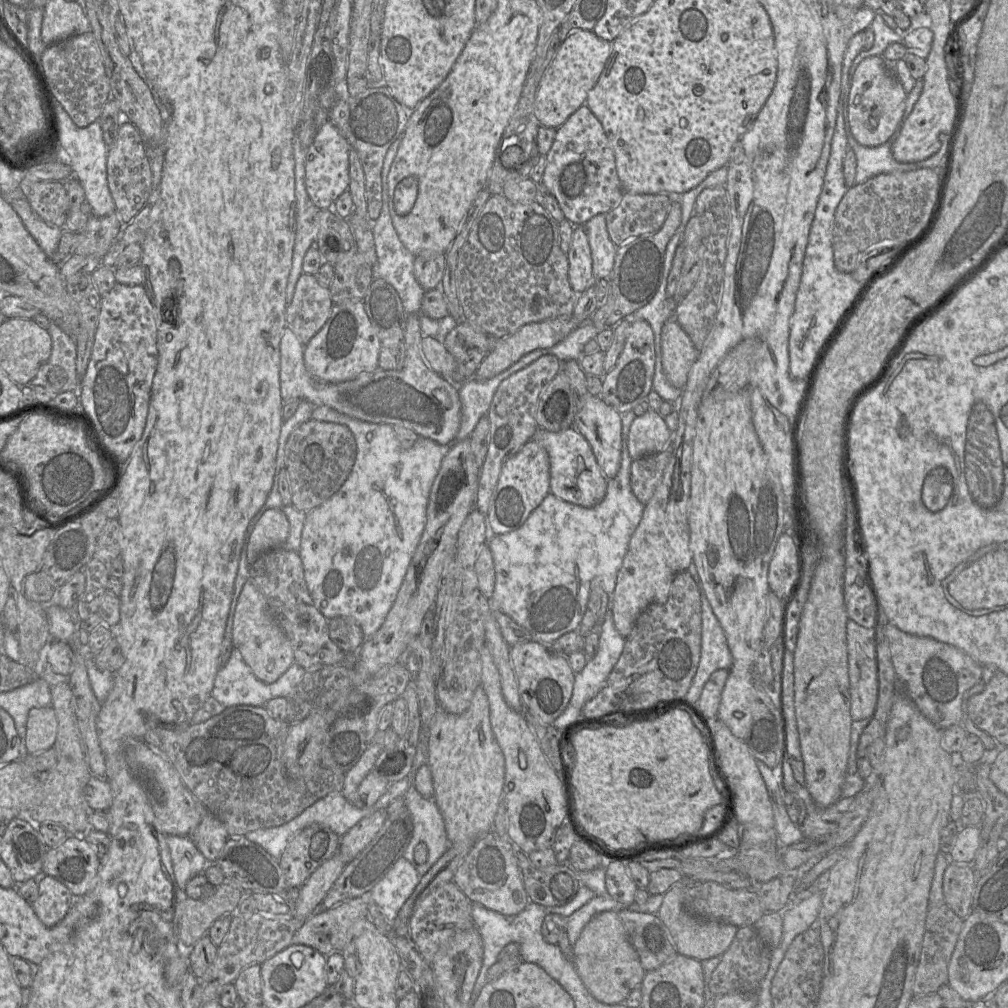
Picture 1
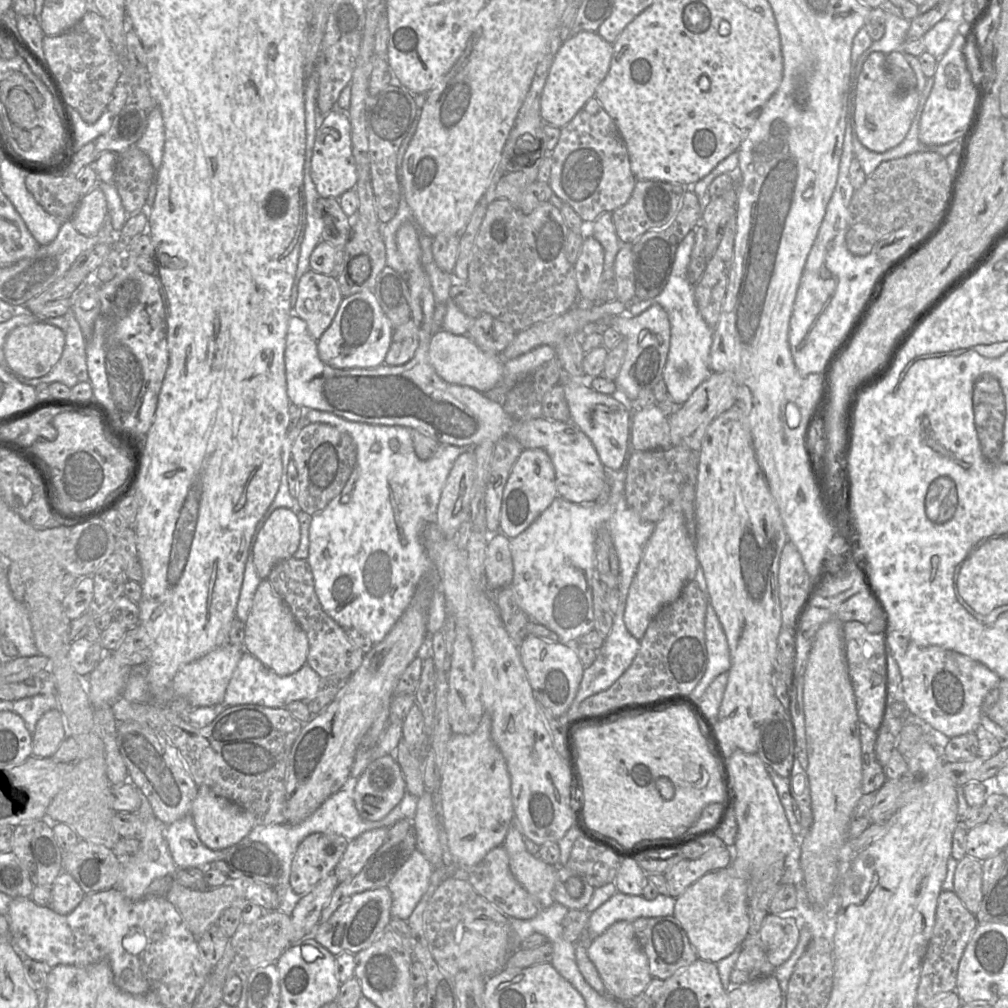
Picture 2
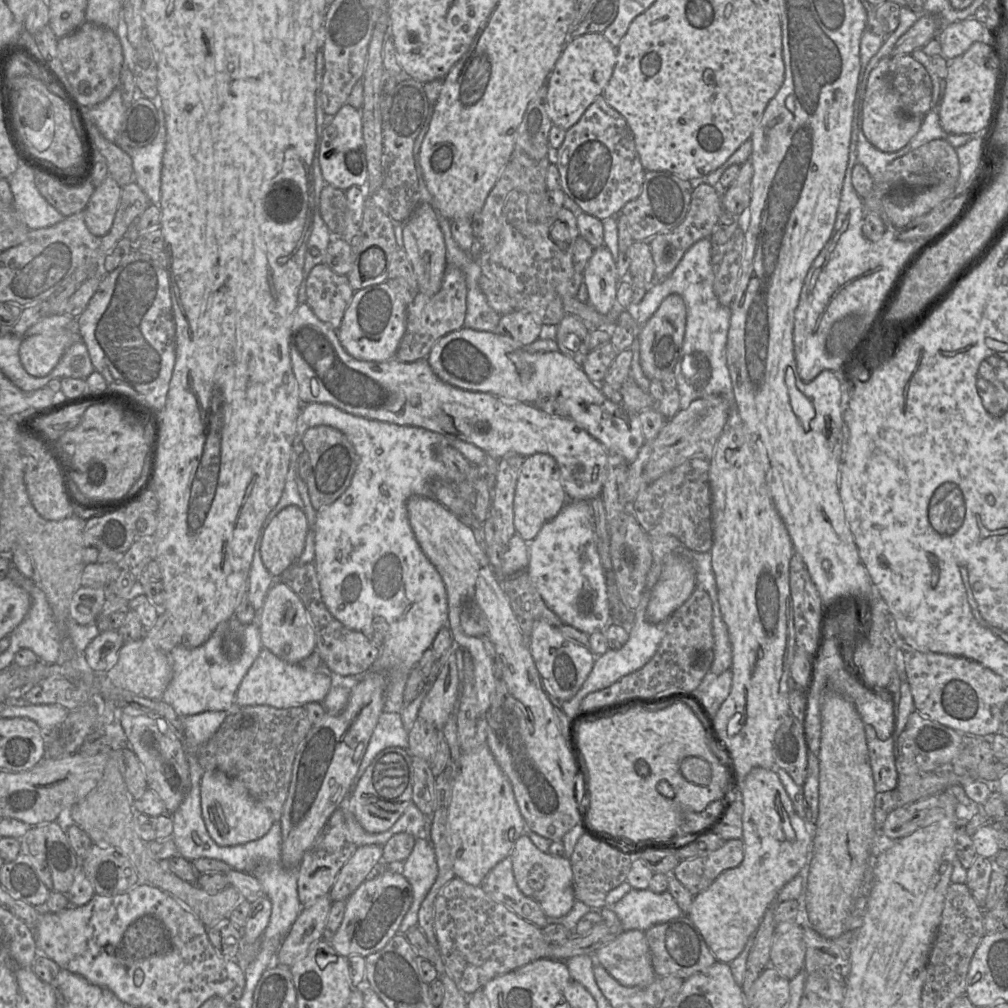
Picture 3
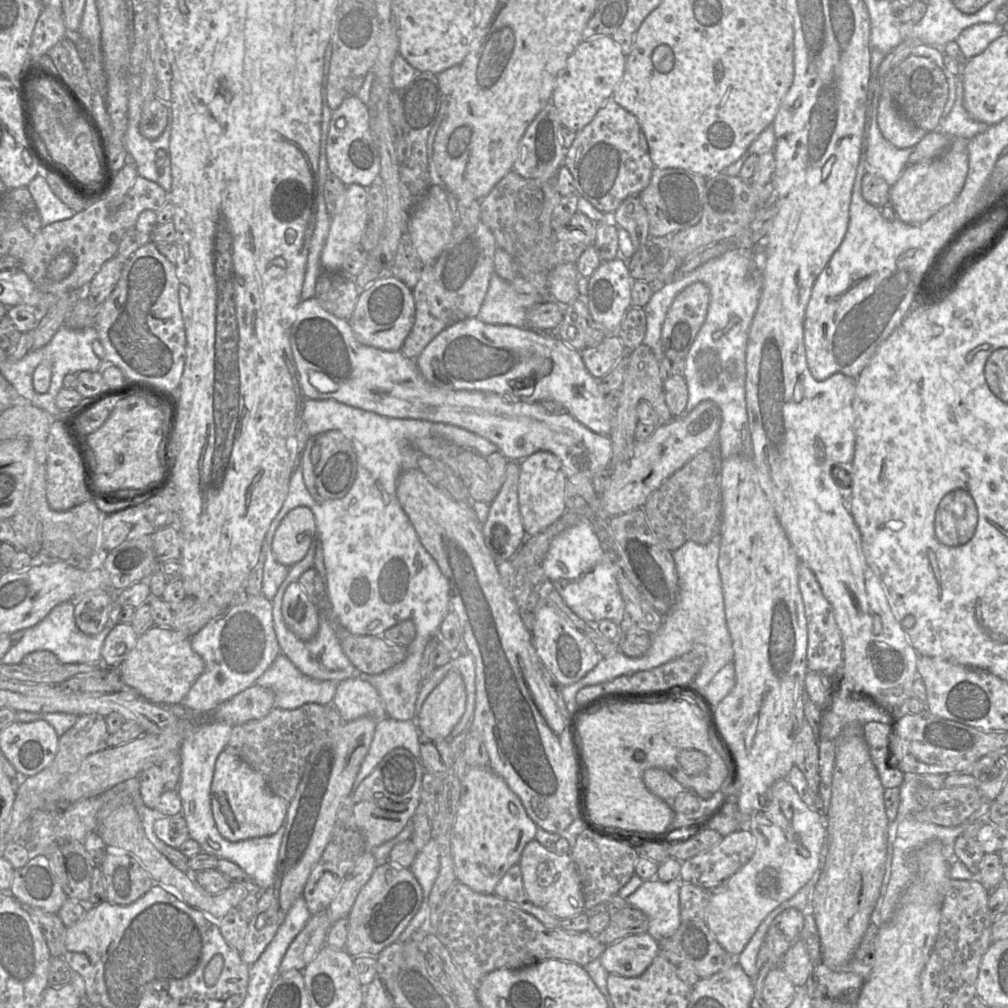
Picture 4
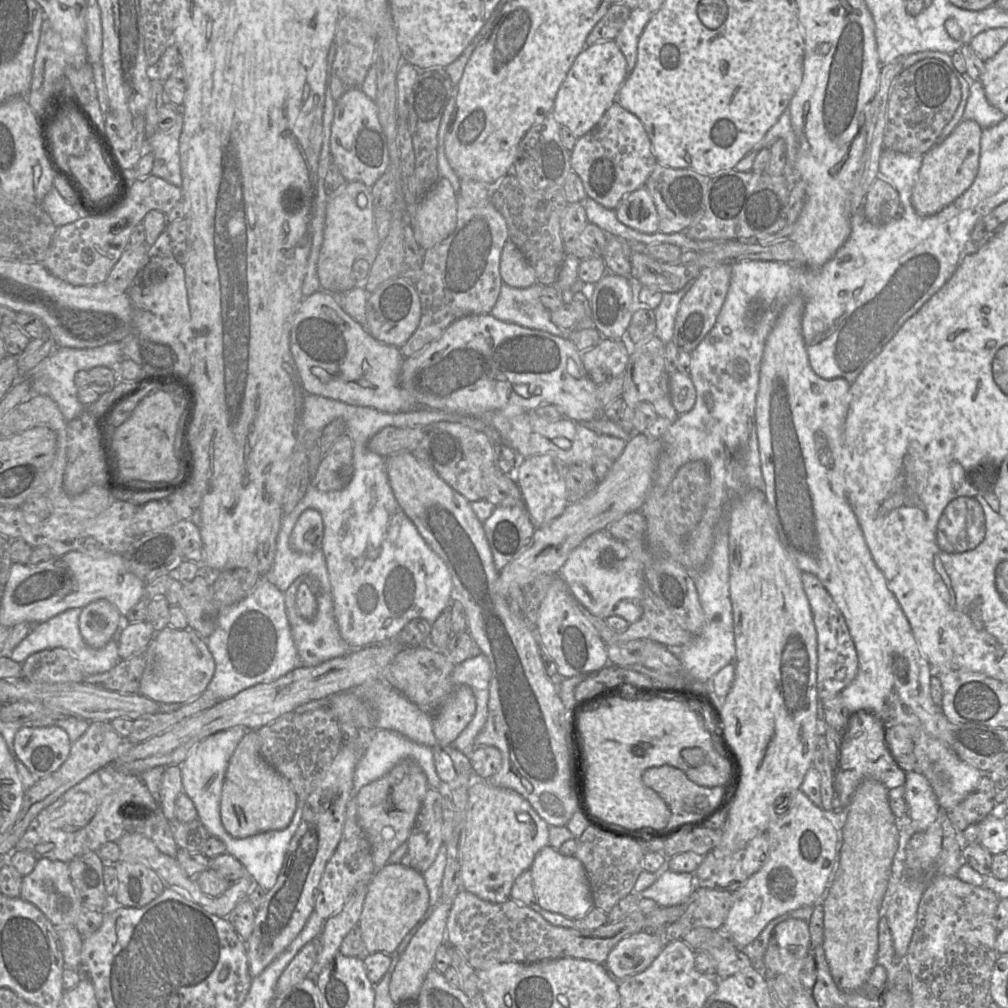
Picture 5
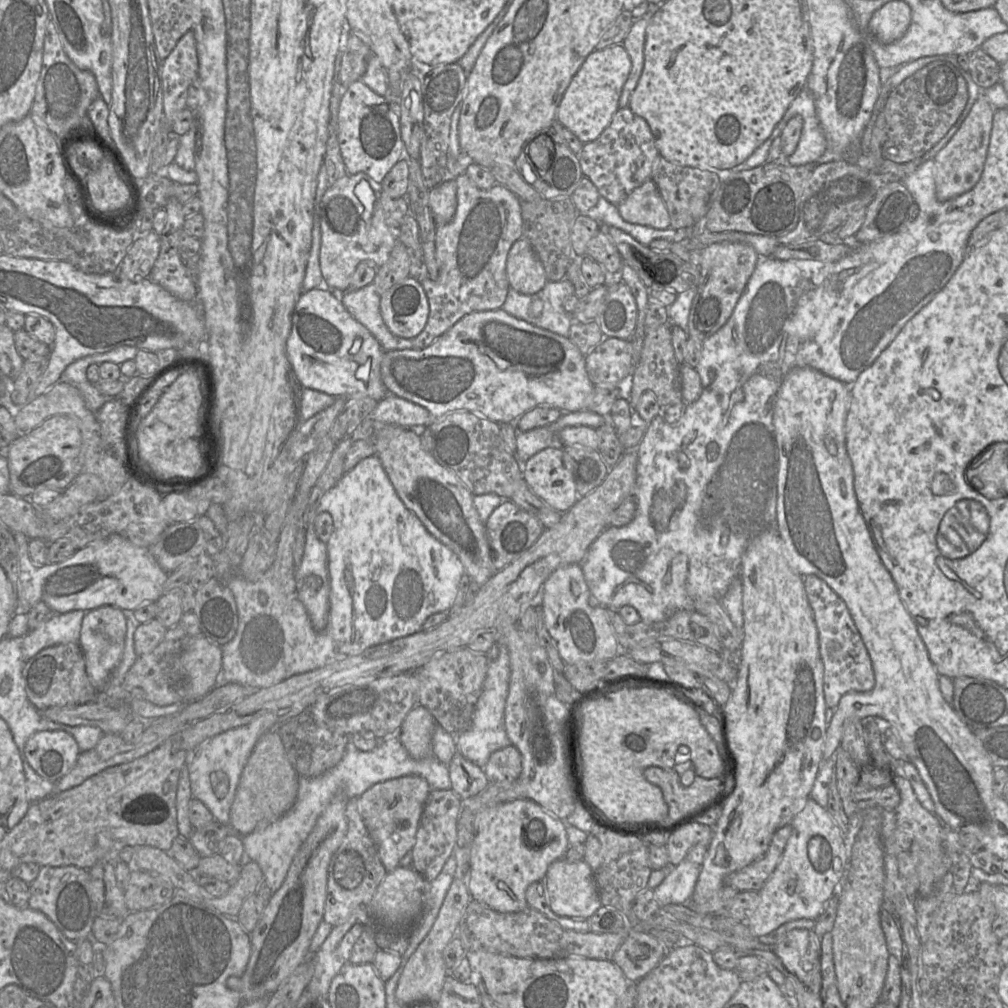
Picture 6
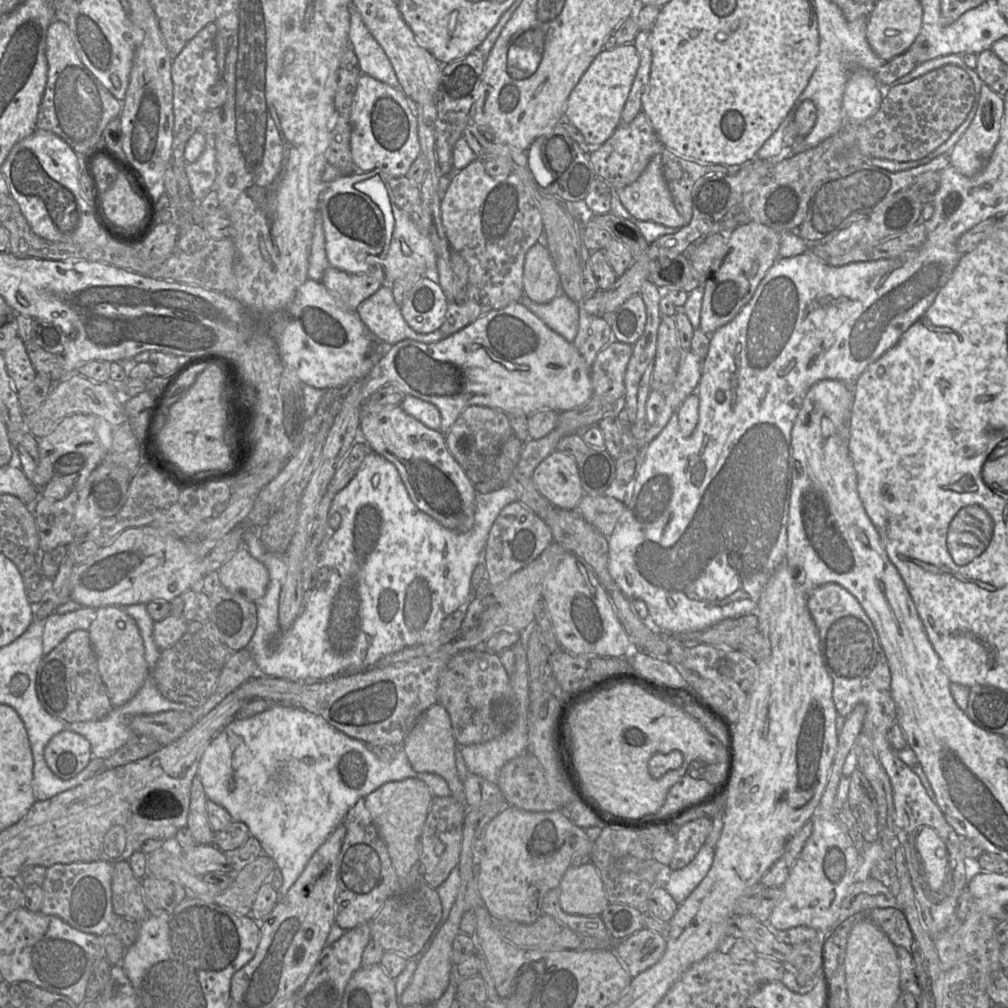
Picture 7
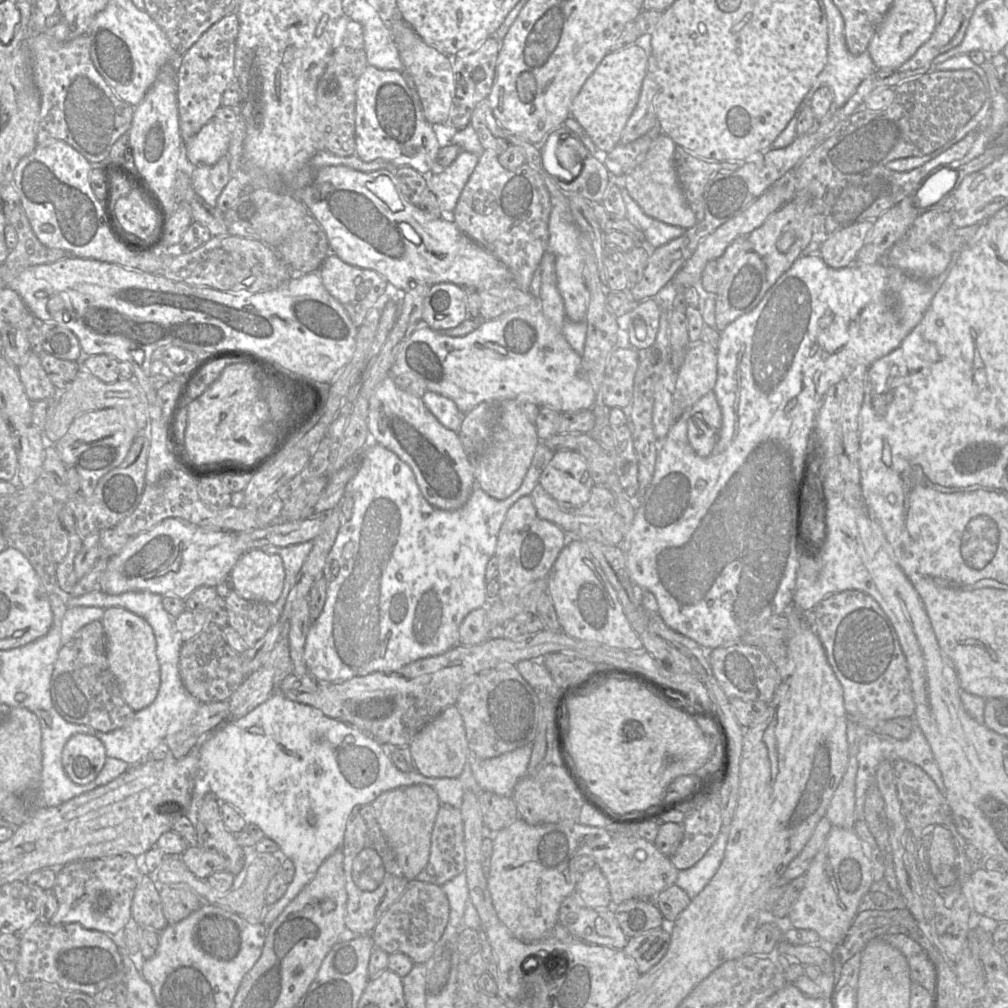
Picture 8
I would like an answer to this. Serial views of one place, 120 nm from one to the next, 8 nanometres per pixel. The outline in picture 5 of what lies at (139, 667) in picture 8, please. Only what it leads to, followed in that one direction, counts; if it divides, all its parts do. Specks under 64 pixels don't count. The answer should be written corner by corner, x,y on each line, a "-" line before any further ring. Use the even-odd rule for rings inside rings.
101,599
82,608
79,630
84,641
99,649
107,644
118,628
120,613
107,600

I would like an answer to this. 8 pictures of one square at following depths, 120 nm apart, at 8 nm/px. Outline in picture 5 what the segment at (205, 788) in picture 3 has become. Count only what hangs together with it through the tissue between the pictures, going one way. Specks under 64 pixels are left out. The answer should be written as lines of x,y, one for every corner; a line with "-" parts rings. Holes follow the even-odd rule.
248,730
231,756
220,802
220,814
225,830
237,838
245,838
258,833
285,829
291,822
298,805
298,796
290,782
277,772
262,757
260,737
256,730

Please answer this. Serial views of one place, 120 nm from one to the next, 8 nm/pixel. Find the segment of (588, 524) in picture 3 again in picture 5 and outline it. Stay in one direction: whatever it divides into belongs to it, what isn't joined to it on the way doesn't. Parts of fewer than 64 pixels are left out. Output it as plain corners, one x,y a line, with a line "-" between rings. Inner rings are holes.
596,531
589,535
569,554
559,571
574,598
593,615
606,619
620,616
629,623
637,621
642,614
641,598
644,583
644,568
647,559
647,546
643,540
621,541
612,537
608,531

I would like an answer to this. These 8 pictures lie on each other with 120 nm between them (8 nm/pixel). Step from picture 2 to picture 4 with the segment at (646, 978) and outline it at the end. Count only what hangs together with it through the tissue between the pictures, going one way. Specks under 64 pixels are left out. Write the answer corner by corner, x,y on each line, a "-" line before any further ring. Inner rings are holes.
646,932
608,945
599,959
610,974
633,978
646,971
658,952
658,941

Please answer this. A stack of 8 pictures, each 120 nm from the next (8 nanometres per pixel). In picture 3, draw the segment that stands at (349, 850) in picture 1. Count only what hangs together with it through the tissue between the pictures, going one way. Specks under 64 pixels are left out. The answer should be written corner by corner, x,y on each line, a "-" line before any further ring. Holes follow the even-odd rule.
370,844
357,847
351,858
341,868
329,897
332,902
346,901
367,879
372,868
382,861
383,846

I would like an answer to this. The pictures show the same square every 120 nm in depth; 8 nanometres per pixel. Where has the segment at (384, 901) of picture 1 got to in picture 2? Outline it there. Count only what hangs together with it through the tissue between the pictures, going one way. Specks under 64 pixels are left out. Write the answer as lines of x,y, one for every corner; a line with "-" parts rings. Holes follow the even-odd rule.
417,849
410,854
386,886
392,895
391,914
393,918
406,921
410,917
430,885
434,868
435,867

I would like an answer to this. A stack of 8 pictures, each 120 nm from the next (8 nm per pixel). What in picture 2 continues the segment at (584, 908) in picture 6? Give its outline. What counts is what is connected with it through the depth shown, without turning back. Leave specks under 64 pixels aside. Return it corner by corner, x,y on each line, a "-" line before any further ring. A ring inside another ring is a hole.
513,817
503,846
507,851
509,866
516,880
538,902
541,908
552,906
553,890
557,880
557,867
542,861
528,852
518,820

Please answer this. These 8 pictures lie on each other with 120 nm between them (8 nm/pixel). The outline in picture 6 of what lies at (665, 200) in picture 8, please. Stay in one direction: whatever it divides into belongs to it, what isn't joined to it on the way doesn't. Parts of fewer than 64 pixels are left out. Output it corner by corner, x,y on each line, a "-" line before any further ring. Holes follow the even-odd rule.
652,178
635,188
617,206
620,215
627,222
657,229
670,227
668,210

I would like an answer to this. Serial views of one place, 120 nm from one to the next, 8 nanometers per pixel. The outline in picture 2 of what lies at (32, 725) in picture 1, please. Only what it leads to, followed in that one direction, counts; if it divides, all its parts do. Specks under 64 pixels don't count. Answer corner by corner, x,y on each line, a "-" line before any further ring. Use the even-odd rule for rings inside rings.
51,709
45,712
32,733
32,756
52,757
67,736
69,732
60,710

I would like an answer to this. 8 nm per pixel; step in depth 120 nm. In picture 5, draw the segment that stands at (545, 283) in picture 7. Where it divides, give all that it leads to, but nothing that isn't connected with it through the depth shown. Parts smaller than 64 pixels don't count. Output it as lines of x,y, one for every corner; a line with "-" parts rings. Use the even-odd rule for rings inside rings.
510,240
501,253
500,275
503,283
515,288
528,288
537,283
535,270

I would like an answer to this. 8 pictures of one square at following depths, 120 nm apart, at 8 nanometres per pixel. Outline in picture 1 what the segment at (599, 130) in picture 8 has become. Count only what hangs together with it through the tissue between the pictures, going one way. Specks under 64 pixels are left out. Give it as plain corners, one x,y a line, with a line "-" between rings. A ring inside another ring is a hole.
575,30
567,36
562,42
552,62
546,68
537,87
535,97
535,116
541,126
557,129
582,105
587,104
589,93
598,82
611,52
611,42
599,38
593,30

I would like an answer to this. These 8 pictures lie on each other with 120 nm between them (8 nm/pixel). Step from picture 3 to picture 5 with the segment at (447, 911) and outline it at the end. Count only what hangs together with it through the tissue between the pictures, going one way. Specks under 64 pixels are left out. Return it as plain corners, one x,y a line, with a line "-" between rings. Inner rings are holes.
461,889
455,896
446,925
446,941
454,946
476,971
495,964
534,963
559,958
578,958
604,964
611,950
625,937
644,930
645,914
635,911
616,923
595,930
559,927
517,901
491,903

